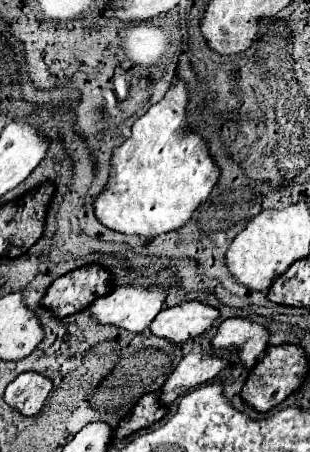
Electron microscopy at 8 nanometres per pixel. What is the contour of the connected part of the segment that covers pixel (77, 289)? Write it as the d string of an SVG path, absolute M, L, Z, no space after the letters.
M84 266L68 272L54 280L44 298L42 306L52 312L54 318L66 318L82 308L88 308L98 296L110 292L112 274L100 266Z

